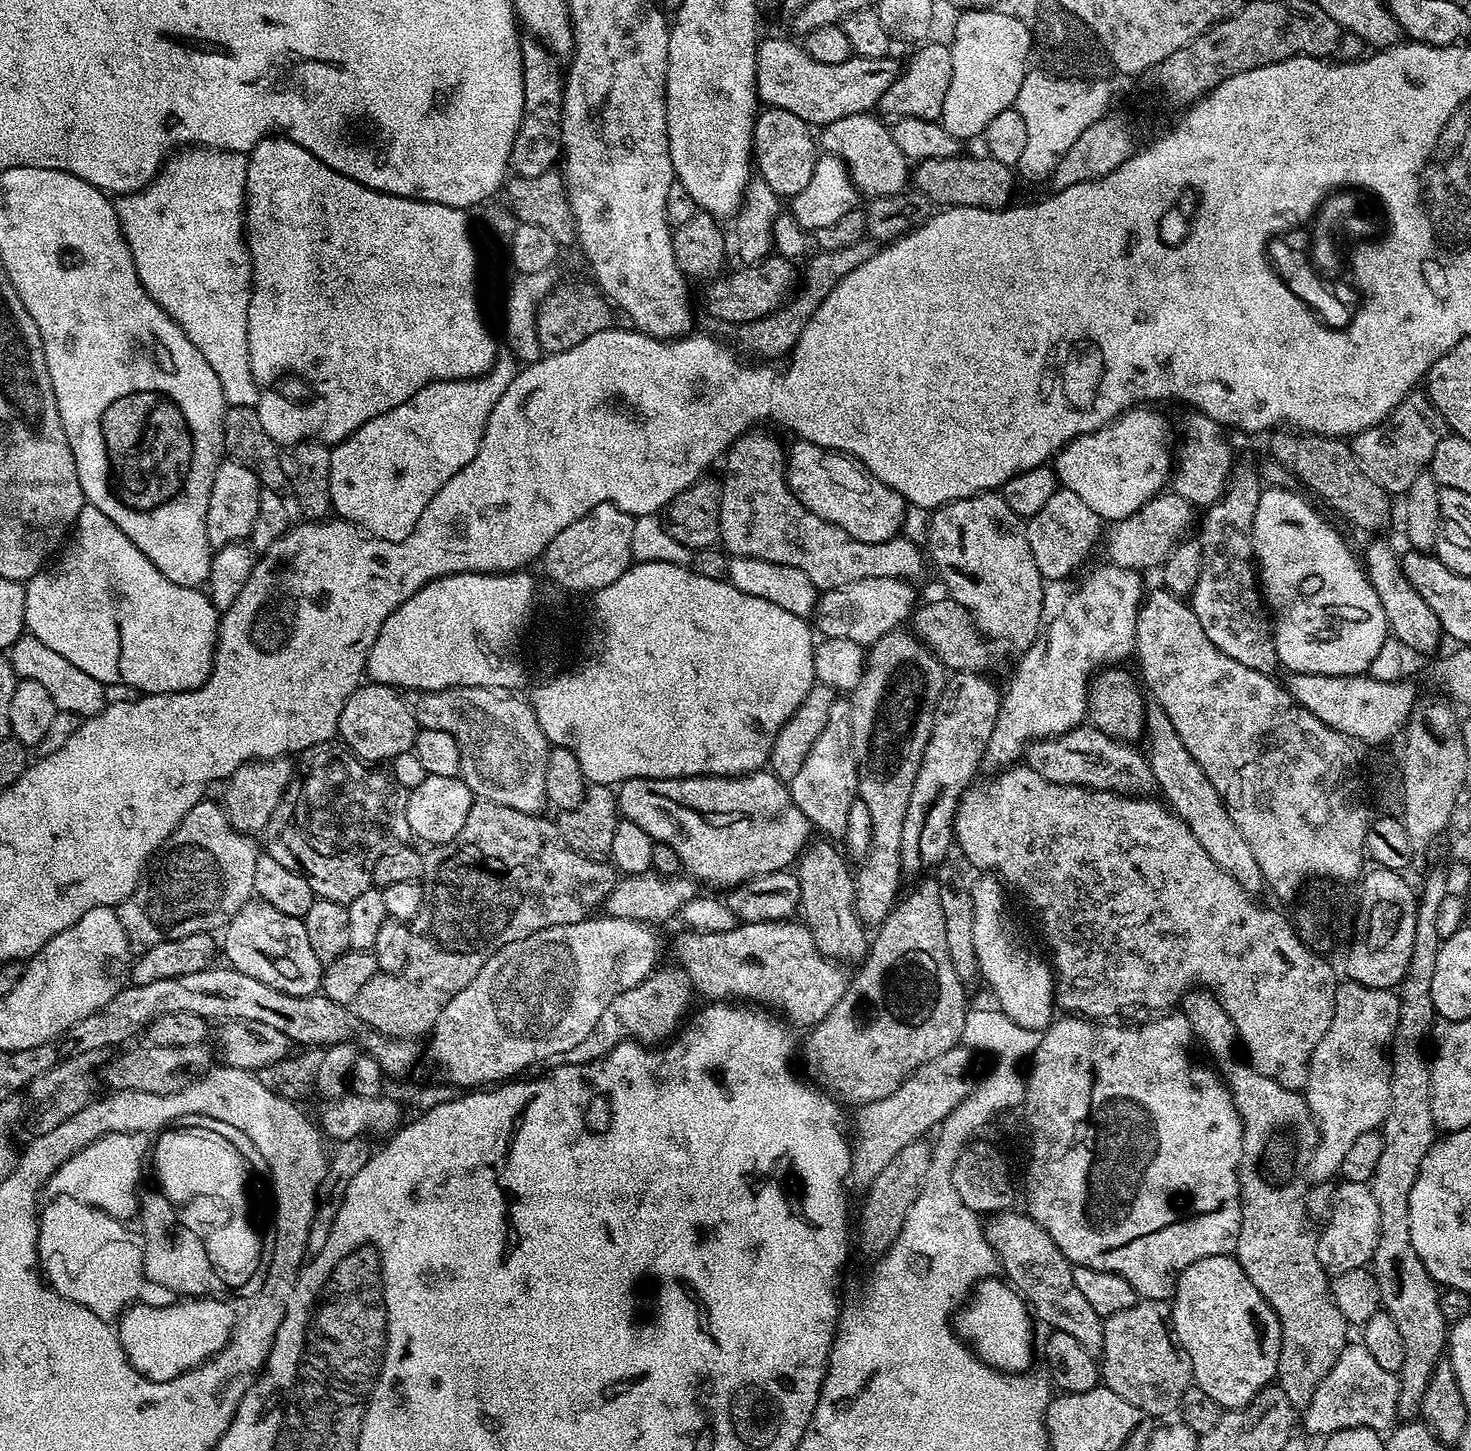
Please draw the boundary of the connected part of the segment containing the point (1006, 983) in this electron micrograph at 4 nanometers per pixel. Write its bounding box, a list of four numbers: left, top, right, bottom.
[970,874,1056,1030]

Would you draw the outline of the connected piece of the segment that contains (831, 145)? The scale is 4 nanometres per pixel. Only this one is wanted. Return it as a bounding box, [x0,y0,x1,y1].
[818,112,910,198]

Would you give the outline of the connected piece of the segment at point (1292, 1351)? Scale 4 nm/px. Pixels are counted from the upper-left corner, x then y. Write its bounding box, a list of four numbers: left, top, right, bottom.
[1182,990,1350,1410]

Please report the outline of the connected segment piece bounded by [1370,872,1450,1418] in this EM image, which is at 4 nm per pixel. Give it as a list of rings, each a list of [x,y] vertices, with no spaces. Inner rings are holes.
[[[1430,873],[1424,884],[1424,893],[1419,893],[1416,906],[1414,954],[1398,985],[1400,1017],[1390,1045],[1390,1106],[1382,1125],[1382,1155],[1378,1158],[1378,1166],[1370,1181],[1374,1200],[1378,1202],[1380,1210],[1378,1246],[1370,1261],[1370,1271],[1378,1282],[1383,1311],[1394,1318],[1402,1334],[1402,1342],[1406,1342],[1406,1359],[1402,1361],[1402,1370],[1398,1373],[1400,1393],[1396,1414],[1400,1418],[1412,1418],[1419,1413],[1422,1394],[1426,1394],[1432,1373],[1445,1355],[1450,1331],[1450,1324],[1444,1320],[1442,1310],[1439,1309],[1441,1293],[1438,1285],[1426,1266],[1422,1266],[1422,1258],[1418,1258],[1414,1242],[1410,1242],[1410,1190],[1418,1178],[1418,1170],[1426,1154],[1438,1139],[1432,1109],[1432,1065],[1429,1057],[1424,1057],[1424,1043],[1432,1032],[1432,1023],[1438,1020],[1434,1002],[1430,998],[1430,982],[1434,978],[1434,962],[1441,942],[1436,925],[1438,906],[1442,906],[1445,895],[1443,874]]]

